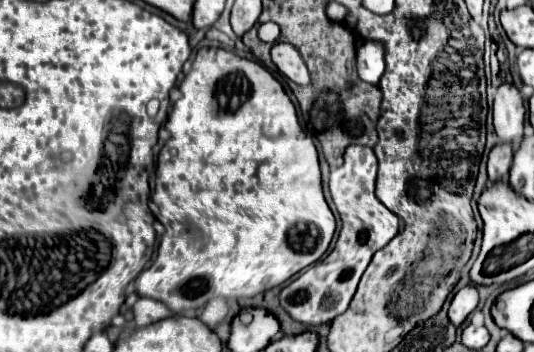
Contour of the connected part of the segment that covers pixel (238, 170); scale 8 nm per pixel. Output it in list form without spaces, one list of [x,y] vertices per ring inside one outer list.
[[[202,47],[196,53],[192,71],[180,83],[180,93],[182,97],[174,103],[172,113],[164,125],[170,131],[170,139],[160,149],[158,169],[156,169],[156,189],[152,193],[152,203],[158,207],[158,221],[166,227],[166,233],[160,241],[158,257],[134,281],[140,297],[162,301],[174,313],[180,313],[186,309],[200,309],[214,297],[226,297],[226,299],[254,297],[258,293],[264,293],[272,287],[282,285],[304,267],[310,267],[312,263],[316,263],[326,253],[332,241],[332,235],[336,231],[336,219],[322,191],[322,173],[320,173],[320,161],[318,161],[318,151],[316,151],[313,137],[298,123],[296,107],[292,105],[290,97],[284,93],[282,85],[262,65],[258,65],[256,61],[238,57],[236,53],[220,47]]]

